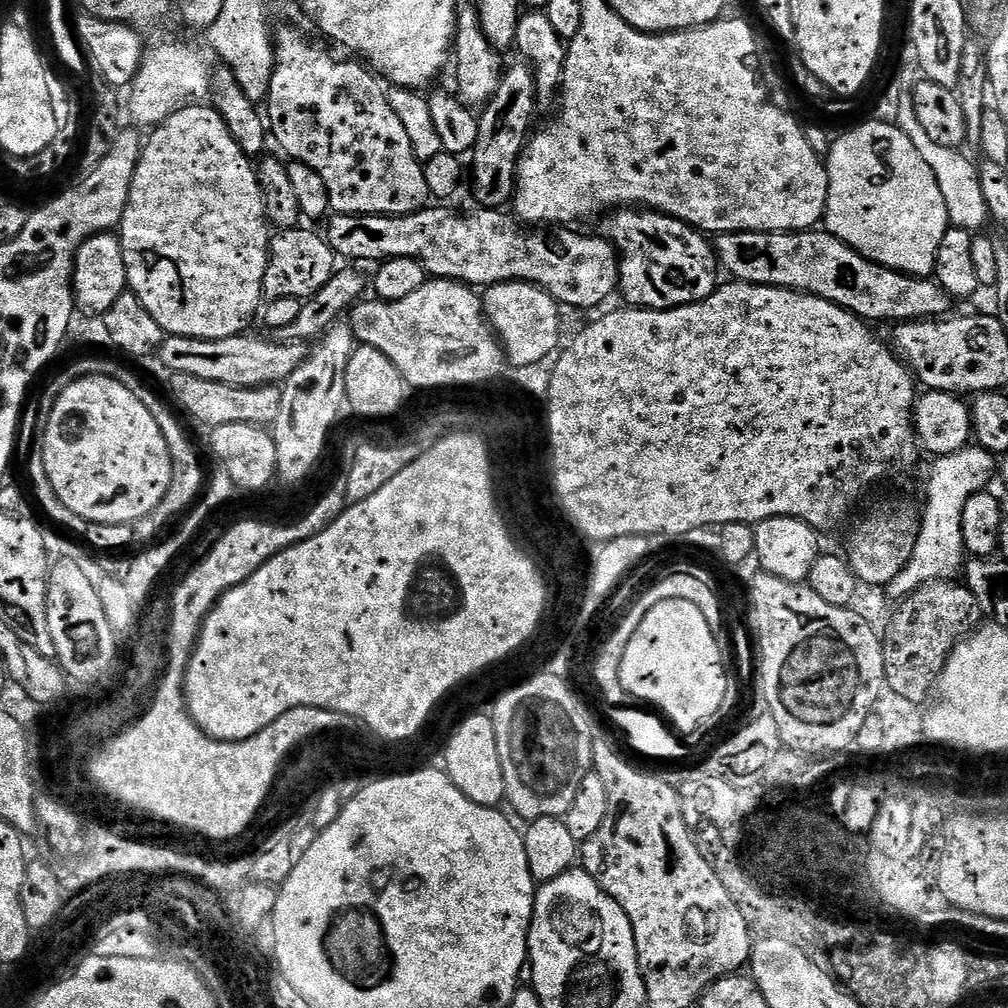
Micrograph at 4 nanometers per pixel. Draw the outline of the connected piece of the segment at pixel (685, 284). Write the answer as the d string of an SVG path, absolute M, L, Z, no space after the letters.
M620 210L613 216L602 232L618 253L618 292L624 295L625 305L665 312L697 304L716 293L716 250L705 233L655 210Z

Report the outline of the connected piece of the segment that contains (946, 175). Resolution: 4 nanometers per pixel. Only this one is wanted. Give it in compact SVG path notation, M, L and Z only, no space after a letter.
M901 110L895 123L914 142L918 149L918 154L926 161L926 166L933 168L934 178L938 178L938 190L942 190L942 198L946 198L946 210L949 221L957 228L969 230L980 230L984 223L989 223L988 207L986 198L982 198L982 186L980 185L980 174L975 163L971 164L967 160L963 151L955 148L938 146L938 142L930 142L930 137L926 135L926 130L918 122L916 115L910 110Z

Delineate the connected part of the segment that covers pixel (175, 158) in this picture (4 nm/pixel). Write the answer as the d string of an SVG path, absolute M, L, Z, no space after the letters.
M193 102L187 108L180 108L173 116L151 129L149 136L152 137L149 138L144 153L139 153L132 189L128 195L128 205L118 225L120 245L124 251L128 271L128 288L136 295L138 302L142 302L146 310L150 310L150 318L154 318L154 322L158 322L158 326L162 326L162 330L168 336L184 336L190 340L222 340L247 333L248 323L255 316L257 319L262 308L264 279L270 251L270 225L257 169L249 156L238 146L238 142L234 142L234 134L230 134L226 122L216 113L215 108L204 102Z

